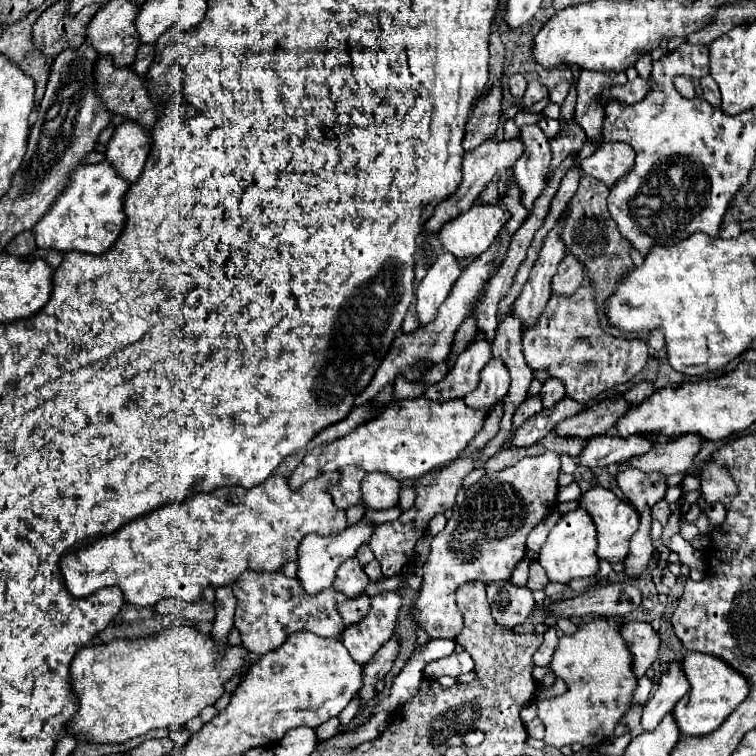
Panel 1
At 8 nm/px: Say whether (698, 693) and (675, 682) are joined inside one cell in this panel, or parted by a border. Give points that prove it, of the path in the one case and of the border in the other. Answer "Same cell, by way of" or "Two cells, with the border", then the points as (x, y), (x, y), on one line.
Two cells, with the border (672, 713), (676, 703), (687, 694), (690, 688), (689, 681), (686, 681), (685, 673), (682, 673), (679, 660)

